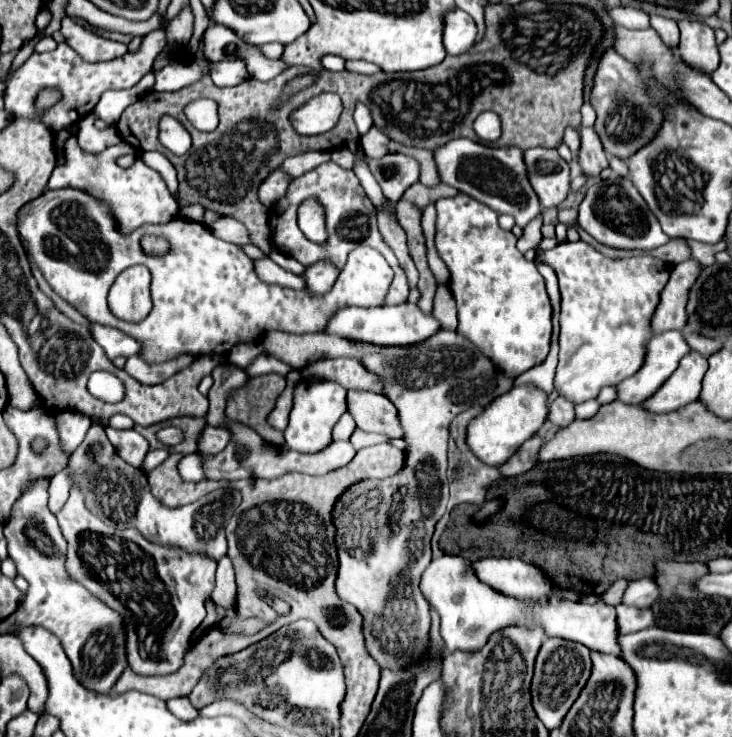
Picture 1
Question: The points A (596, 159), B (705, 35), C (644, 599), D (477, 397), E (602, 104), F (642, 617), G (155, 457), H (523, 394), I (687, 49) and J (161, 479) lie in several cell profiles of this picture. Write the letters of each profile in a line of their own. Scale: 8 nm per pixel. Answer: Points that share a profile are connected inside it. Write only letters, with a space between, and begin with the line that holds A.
A
B I
C
D
E
F
G
H
J

